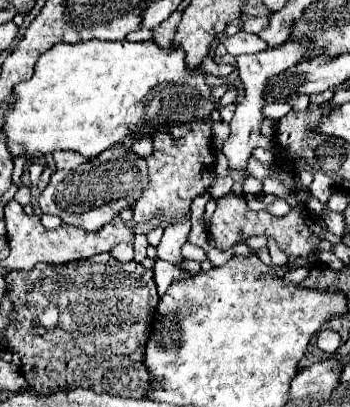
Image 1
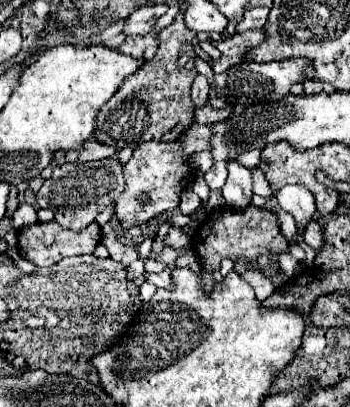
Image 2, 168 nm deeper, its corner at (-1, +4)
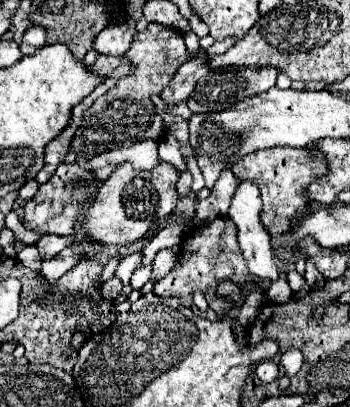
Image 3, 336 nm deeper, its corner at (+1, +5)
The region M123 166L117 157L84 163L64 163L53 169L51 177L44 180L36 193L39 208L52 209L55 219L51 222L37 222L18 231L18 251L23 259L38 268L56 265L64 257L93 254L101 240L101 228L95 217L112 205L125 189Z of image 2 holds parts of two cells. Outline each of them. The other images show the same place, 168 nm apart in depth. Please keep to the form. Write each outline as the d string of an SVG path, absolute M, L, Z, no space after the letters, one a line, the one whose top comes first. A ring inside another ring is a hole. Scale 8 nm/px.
M117 157L111 159L94 160L84 163L64 163L53 169L51 177L44 180L43 186L36 193L36 203L39 208L52 209L54 221L70 231L83 231L95 217L112 205L125 189L123 166Z
M54 220L47 223L37 222L18 231L18 251L23 259L34 263L38 268L56 265L64 257L93 254L101 240L101 228L97 223L90 223L83 231L70 231L60 227Z

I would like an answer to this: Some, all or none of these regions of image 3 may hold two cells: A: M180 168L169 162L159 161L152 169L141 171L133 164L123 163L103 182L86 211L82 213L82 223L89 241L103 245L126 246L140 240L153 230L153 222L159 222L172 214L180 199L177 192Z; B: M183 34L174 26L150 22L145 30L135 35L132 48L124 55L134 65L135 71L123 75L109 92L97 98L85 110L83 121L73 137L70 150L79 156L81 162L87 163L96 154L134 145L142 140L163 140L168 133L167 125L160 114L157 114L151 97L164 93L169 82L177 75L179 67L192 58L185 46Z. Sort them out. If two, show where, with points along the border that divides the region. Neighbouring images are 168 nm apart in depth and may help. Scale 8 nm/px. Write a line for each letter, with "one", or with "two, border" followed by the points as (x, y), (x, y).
A: one
B: one

